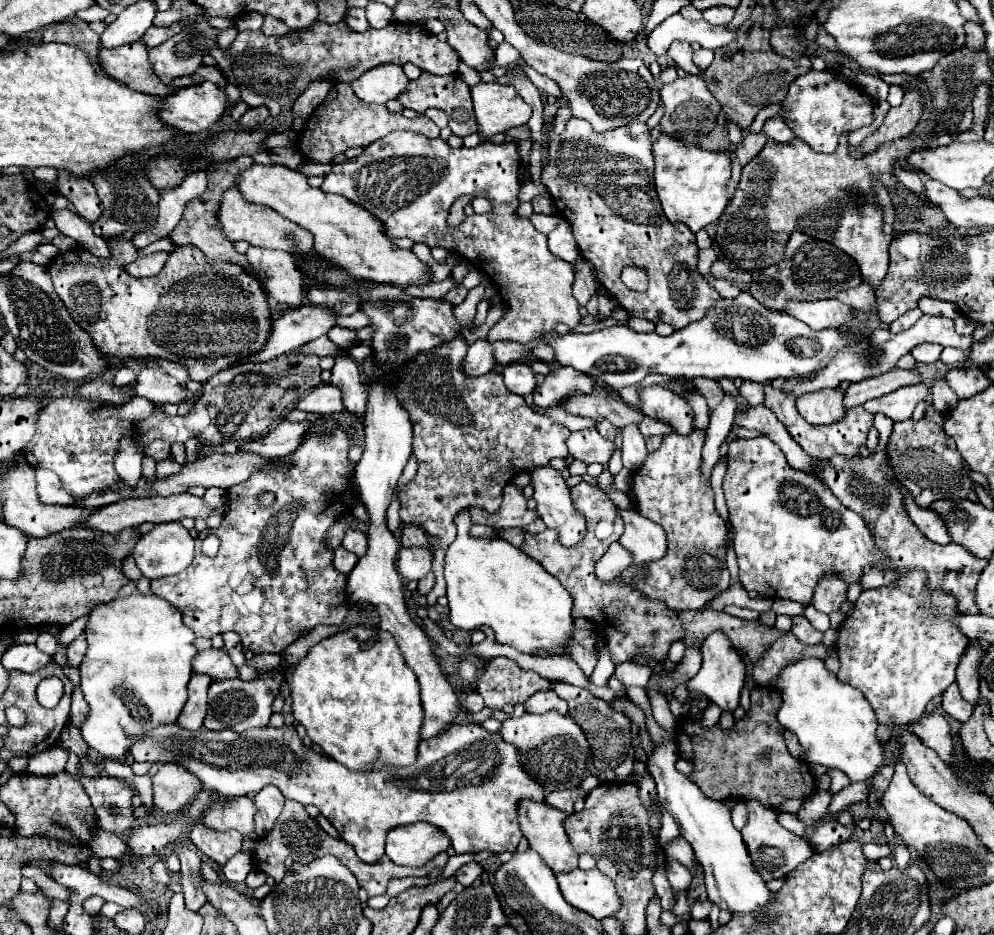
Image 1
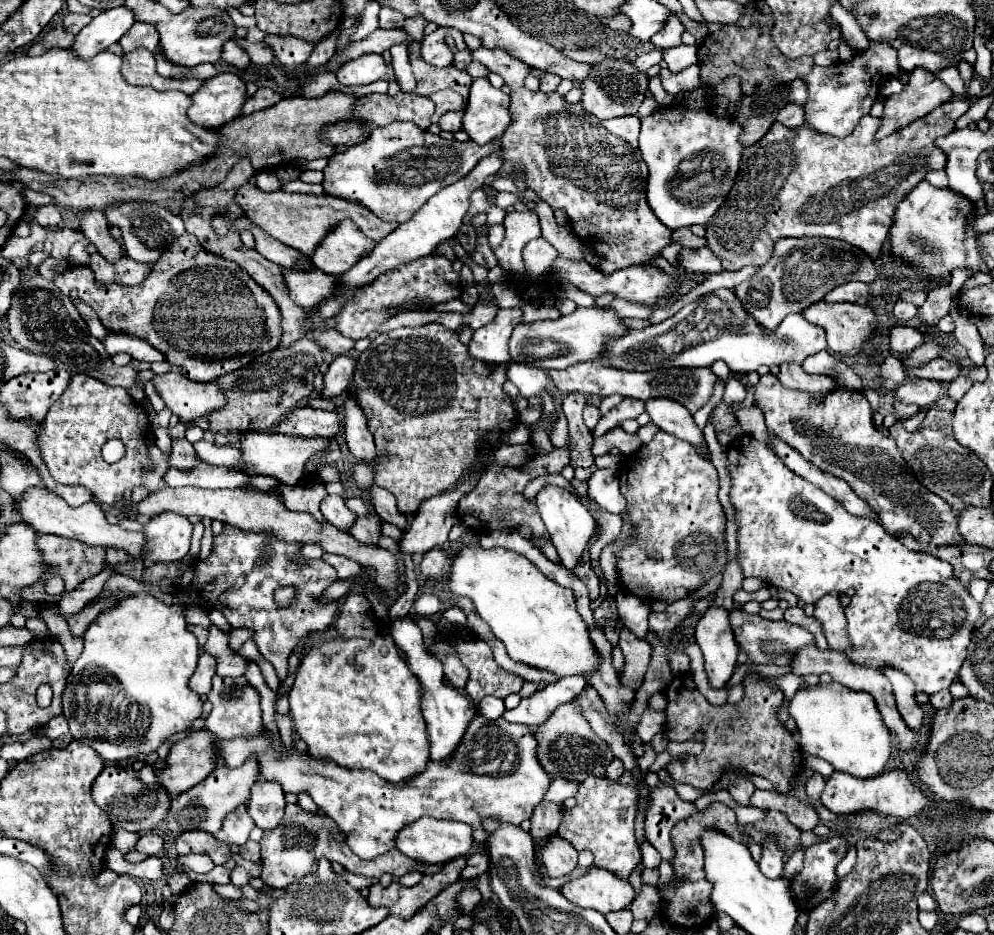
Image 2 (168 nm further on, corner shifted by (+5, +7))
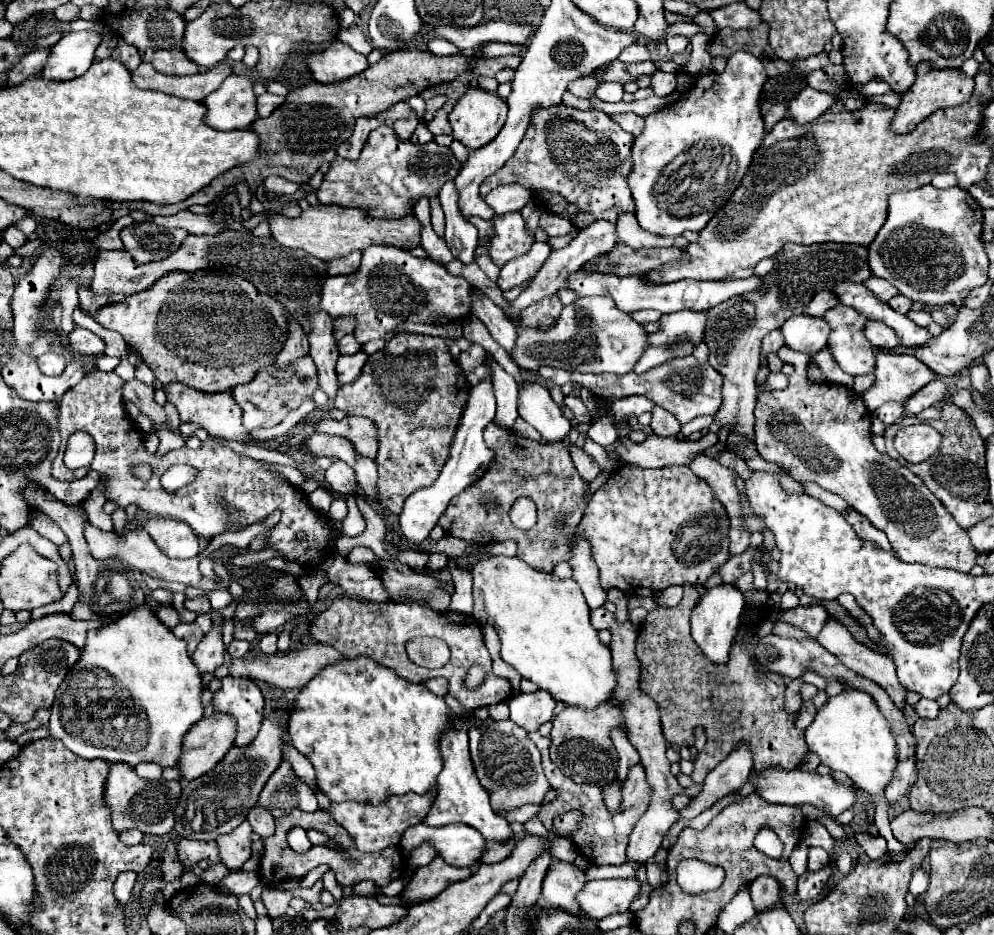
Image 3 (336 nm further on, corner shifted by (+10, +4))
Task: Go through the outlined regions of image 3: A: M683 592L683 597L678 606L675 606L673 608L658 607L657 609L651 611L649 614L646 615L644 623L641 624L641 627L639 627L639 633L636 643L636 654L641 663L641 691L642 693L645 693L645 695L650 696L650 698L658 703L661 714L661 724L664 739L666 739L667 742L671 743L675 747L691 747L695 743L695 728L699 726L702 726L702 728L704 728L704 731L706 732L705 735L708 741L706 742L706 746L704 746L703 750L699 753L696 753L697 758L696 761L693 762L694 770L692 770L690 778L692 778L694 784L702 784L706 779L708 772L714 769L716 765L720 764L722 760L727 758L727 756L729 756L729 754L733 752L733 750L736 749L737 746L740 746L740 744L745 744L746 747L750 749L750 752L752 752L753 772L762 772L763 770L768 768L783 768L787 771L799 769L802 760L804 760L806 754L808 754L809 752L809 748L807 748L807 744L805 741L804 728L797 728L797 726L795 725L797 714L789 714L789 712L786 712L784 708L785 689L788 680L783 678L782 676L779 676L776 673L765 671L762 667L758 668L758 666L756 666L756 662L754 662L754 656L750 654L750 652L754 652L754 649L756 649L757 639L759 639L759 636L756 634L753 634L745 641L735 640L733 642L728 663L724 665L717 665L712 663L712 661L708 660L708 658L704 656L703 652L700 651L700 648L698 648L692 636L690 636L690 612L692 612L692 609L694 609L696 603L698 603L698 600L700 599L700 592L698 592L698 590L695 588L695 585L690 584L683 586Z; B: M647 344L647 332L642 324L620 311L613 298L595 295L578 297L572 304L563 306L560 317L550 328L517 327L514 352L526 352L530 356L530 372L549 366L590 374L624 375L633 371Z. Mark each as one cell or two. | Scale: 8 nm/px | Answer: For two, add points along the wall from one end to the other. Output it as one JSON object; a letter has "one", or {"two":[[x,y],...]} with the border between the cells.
{"A":"one","B":"one"}

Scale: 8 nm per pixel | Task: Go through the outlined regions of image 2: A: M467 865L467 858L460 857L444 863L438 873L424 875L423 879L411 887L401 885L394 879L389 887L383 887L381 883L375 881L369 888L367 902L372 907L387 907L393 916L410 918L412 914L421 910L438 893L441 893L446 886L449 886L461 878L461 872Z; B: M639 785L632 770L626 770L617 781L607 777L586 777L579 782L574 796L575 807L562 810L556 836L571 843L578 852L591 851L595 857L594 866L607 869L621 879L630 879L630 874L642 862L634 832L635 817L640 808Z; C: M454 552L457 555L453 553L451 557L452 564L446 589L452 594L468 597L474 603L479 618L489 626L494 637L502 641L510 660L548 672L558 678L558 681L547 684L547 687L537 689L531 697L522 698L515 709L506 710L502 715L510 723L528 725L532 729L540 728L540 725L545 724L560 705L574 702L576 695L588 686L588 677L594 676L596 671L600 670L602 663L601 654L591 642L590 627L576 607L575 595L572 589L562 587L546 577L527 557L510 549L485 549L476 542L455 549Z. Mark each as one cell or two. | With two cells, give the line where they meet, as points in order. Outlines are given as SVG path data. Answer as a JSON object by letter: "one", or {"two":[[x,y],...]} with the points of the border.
{"A":"one","B":"one","C":{"two":[[558,679],[571,675],[580,675],[586,679]]}}

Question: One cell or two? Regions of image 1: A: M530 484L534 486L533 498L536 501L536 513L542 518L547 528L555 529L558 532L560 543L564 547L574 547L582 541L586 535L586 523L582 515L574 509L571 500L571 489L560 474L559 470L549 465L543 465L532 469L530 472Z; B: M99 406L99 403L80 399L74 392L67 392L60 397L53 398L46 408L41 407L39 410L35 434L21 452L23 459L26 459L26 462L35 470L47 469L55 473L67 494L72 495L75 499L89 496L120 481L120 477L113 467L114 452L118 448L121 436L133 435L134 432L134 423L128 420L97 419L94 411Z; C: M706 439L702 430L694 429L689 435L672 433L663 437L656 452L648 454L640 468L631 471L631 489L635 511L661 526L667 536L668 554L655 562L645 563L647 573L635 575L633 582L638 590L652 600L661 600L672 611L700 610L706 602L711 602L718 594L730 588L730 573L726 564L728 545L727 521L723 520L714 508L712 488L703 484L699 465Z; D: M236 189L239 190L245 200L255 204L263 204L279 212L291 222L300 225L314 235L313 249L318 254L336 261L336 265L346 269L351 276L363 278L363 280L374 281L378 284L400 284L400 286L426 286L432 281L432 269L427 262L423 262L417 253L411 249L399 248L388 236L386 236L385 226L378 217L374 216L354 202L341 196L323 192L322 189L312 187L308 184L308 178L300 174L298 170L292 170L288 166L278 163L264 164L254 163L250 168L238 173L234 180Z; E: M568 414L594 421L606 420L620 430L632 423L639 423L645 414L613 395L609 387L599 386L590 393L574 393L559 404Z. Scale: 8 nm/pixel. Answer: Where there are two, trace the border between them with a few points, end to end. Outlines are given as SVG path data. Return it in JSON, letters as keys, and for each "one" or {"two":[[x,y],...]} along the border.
{"A":"one","B":"one","C":"one","D":"one","E":"one"}

